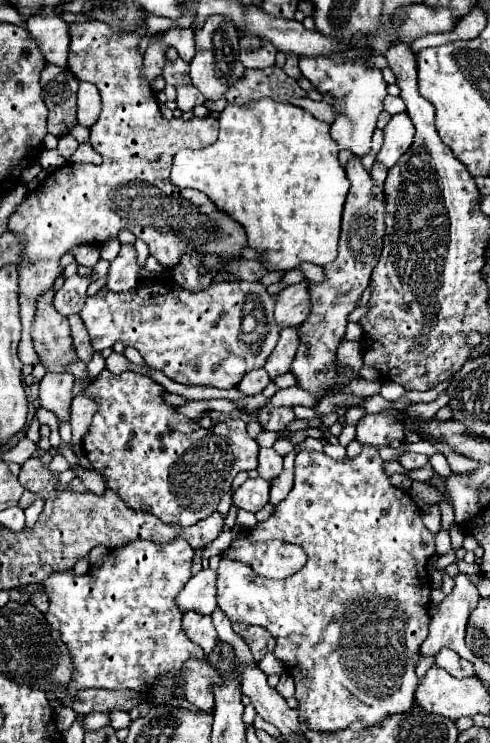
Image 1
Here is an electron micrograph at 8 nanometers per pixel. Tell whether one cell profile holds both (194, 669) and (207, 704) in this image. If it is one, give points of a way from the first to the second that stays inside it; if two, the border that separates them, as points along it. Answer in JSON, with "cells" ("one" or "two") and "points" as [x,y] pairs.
{"cells":"one","points":[[202,687]]}

